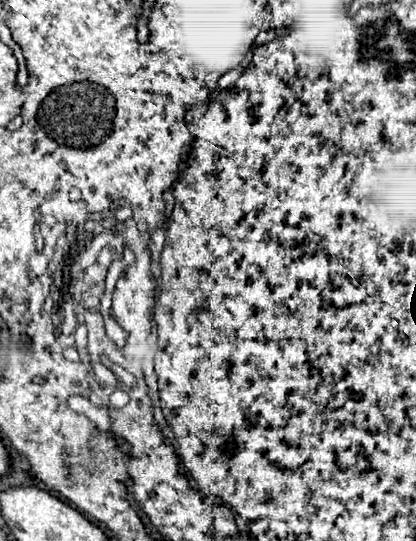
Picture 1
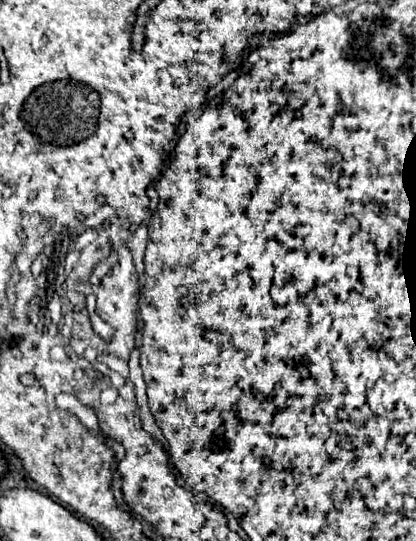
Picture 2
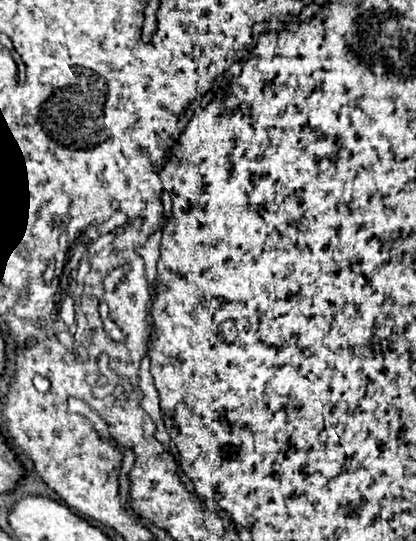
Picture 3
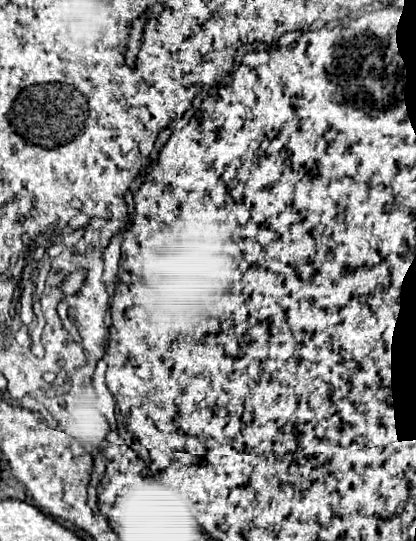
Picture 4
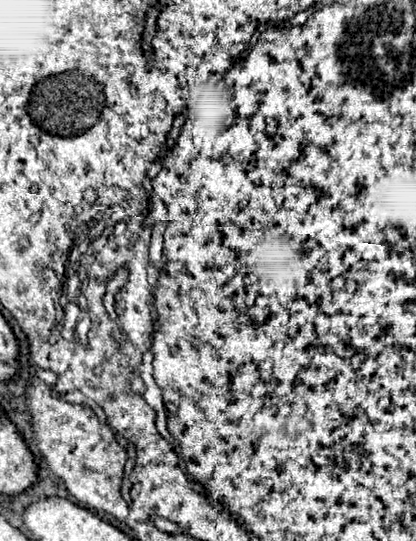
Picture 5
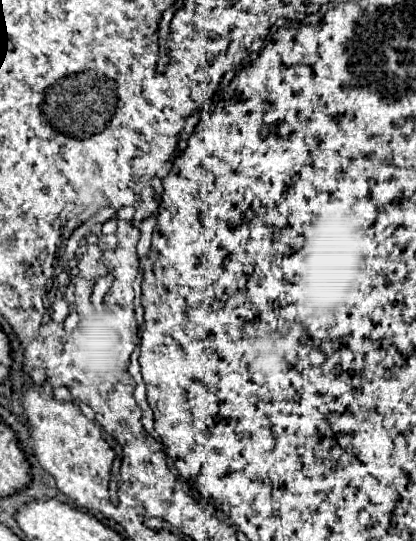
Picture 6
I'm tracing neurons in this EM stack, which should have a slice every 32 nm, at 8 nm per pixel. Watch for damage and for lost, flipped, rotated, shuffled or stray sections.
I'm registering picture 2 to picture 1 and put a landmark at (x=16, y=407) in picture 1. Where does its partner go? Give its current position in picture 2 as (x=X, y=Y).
(x=4, y=407)

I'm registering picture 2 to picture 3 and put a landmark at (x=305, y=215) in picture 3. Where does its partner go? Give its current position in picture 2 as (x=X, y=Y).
(x=302, y=222)

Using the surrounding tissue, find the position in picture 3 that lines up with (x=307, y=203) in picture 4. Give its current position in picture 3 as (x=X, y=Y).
(x=331, y=177)

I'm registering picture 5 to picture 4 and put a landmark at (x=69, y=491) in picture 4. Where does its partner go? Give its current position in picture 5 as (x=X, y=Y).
(x=103, y=483)

